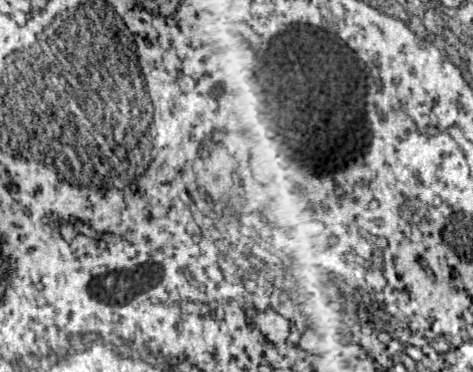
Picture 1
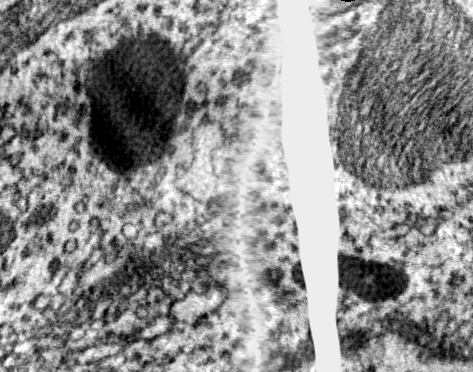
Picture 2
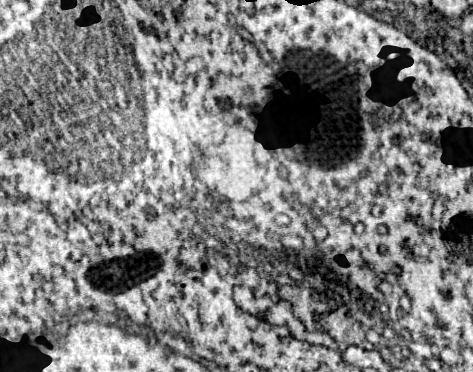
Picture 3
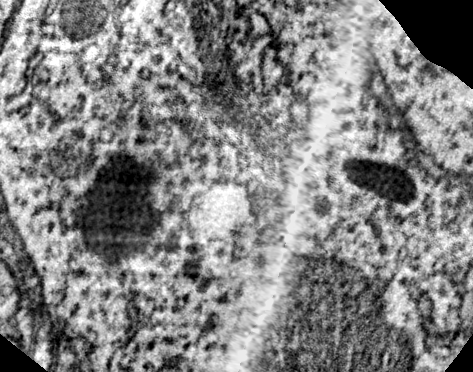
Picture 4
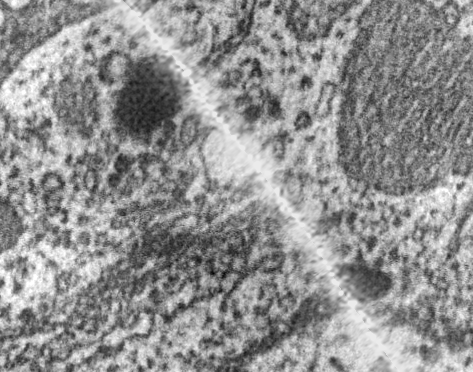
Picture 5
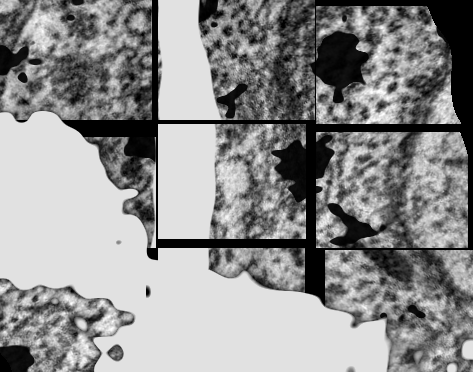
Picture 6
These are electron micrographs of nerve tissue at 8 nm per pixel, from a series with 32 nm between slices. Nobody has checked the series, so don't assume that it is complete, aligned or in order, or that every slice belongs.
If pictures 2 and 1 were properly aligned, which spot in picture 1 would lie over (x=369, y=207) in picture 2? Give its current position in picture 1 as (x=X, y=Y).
(x=122, y=211)

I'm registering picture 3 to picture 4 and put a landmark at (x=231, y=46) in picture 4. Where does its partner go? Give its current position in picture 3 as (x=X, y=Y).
(x=331, y=303)

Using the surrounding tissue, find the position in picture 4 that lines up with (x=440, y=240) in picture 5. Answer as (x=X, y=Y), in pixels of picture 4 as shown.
(x=424, y=262)

